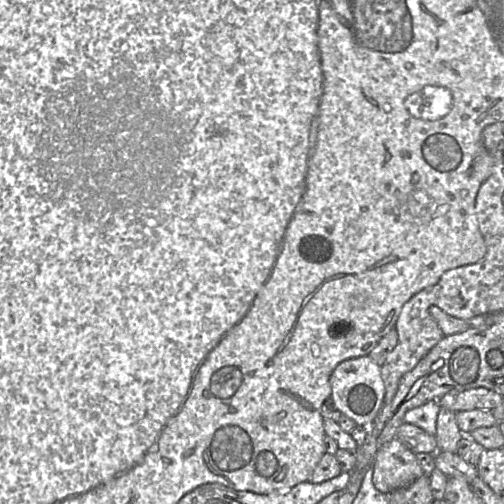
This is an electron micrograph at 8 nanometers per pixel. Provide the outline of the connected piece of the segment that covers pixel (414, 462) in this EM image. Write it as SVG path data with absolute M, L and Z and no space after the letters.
M396 438L383 445L374 458L372 481L384 494L410 485L423 474L416 454Z

